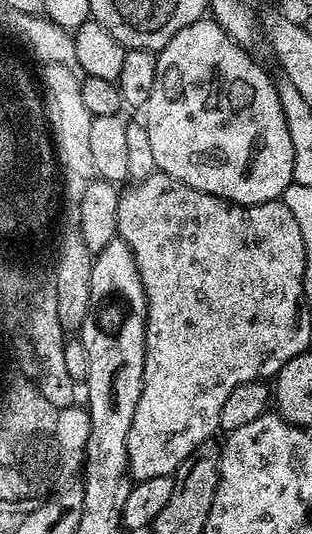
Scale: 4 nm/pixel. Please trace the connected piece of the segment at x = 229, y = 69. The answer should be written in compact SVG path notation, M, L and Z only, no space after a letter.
M204 16L201 20L189 24L189 28L181 28L181 32L177 32L177 36L173 36L173 40L169 40L169 44L165 44L165 48L158 51L157 77L153 84L153 92L149 92L147 105L141 110L141 114L143 114L141 121L149 132L149 145L158 173L173 176L173 180L181 180L181 184L189 184L189 188L193 188L197 192L224 198L226 202L235 202L238 206L252 206L282 199L286 188L295 181L293 143L285 122L285 113L281 108L281 100L278 99L278 90L275 87L276 79L272 75L267 75L247 54L250 53L231 39L210 16Z

